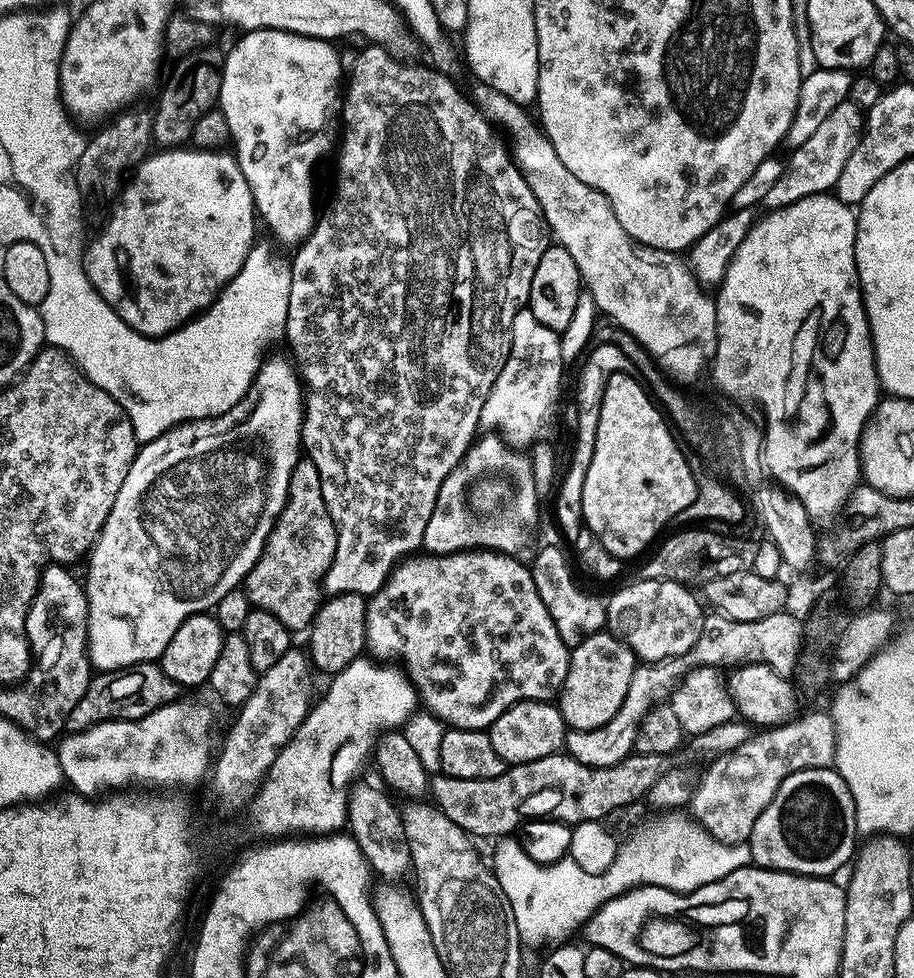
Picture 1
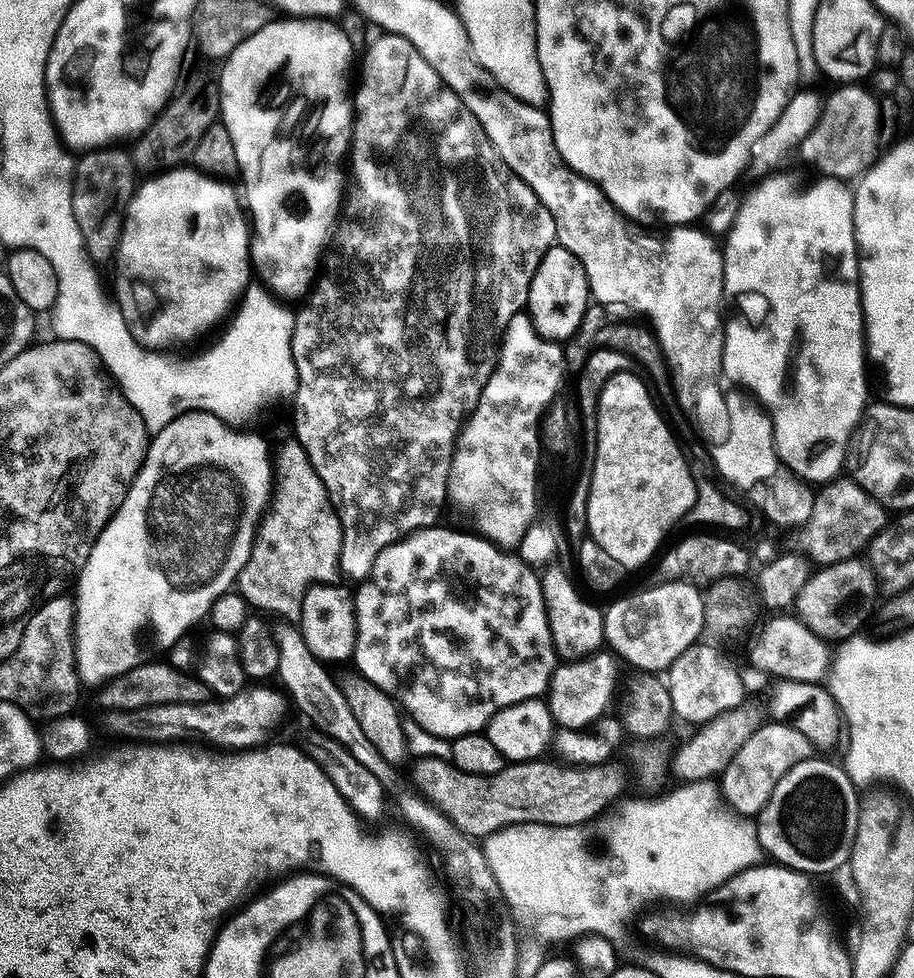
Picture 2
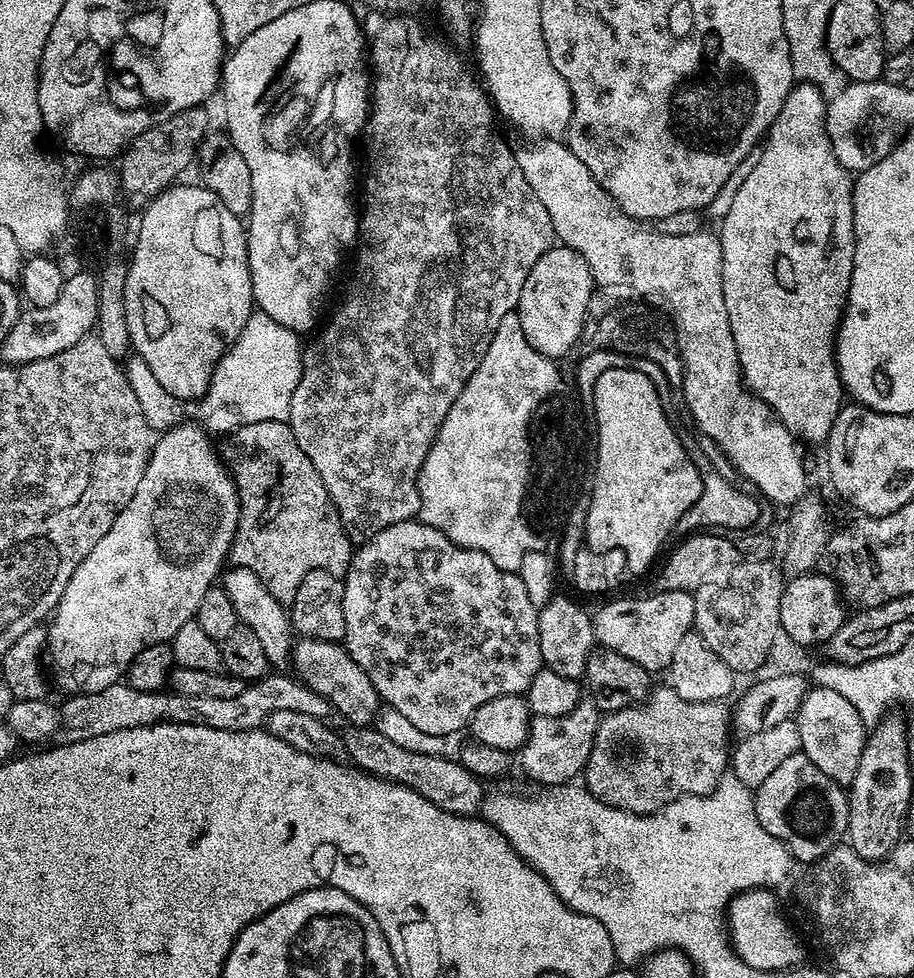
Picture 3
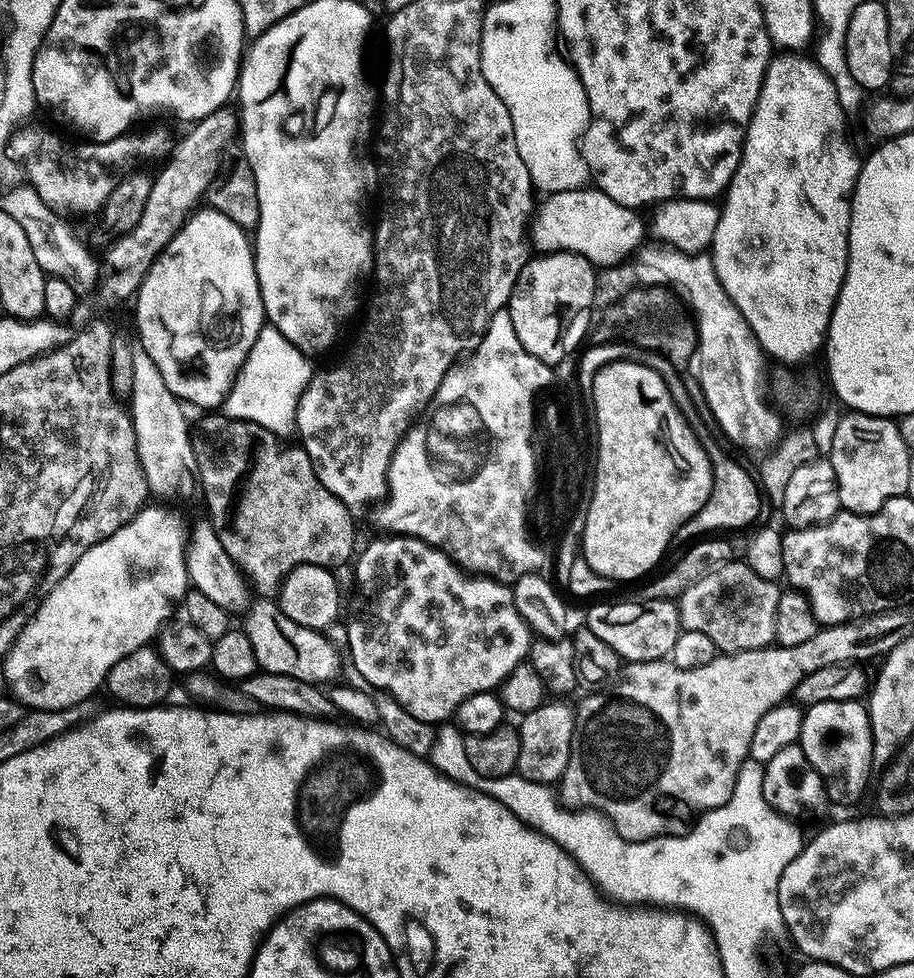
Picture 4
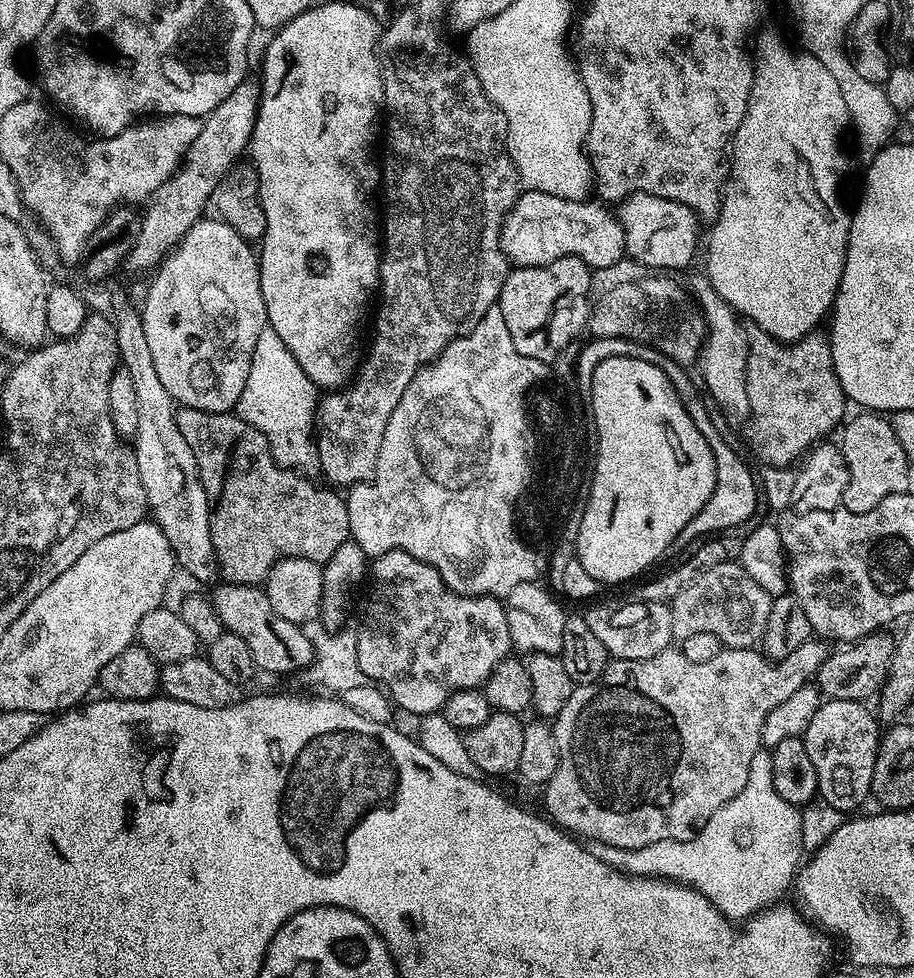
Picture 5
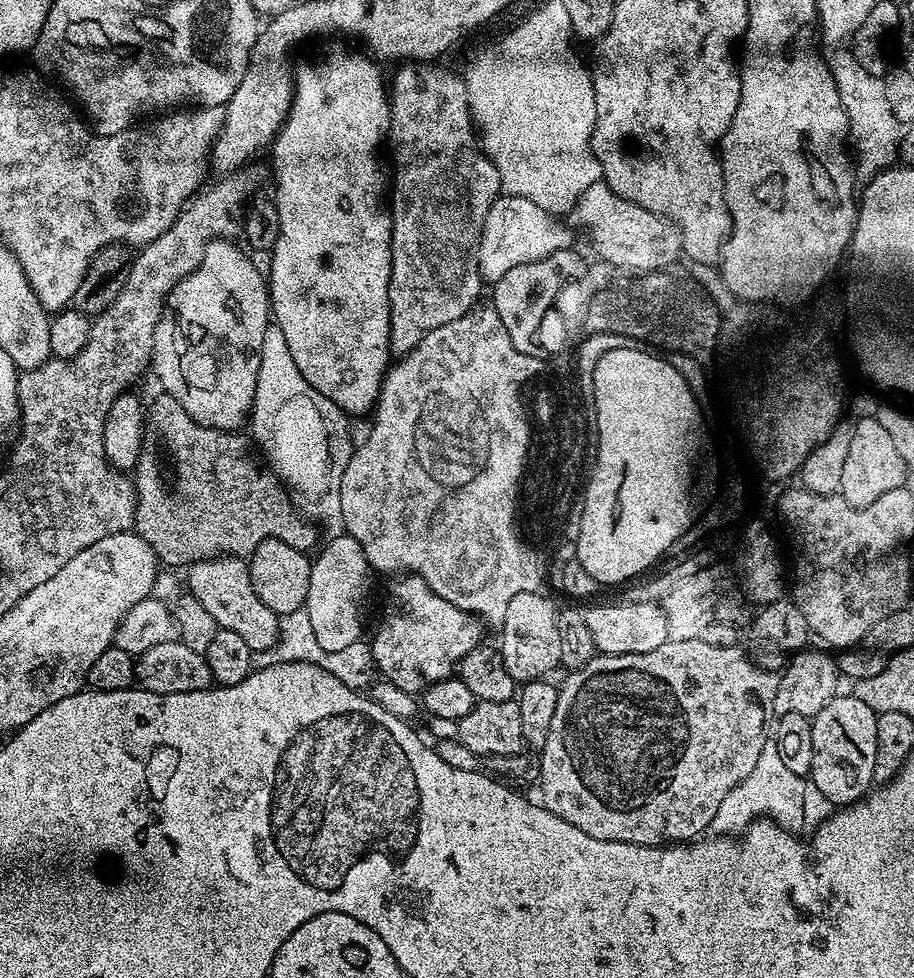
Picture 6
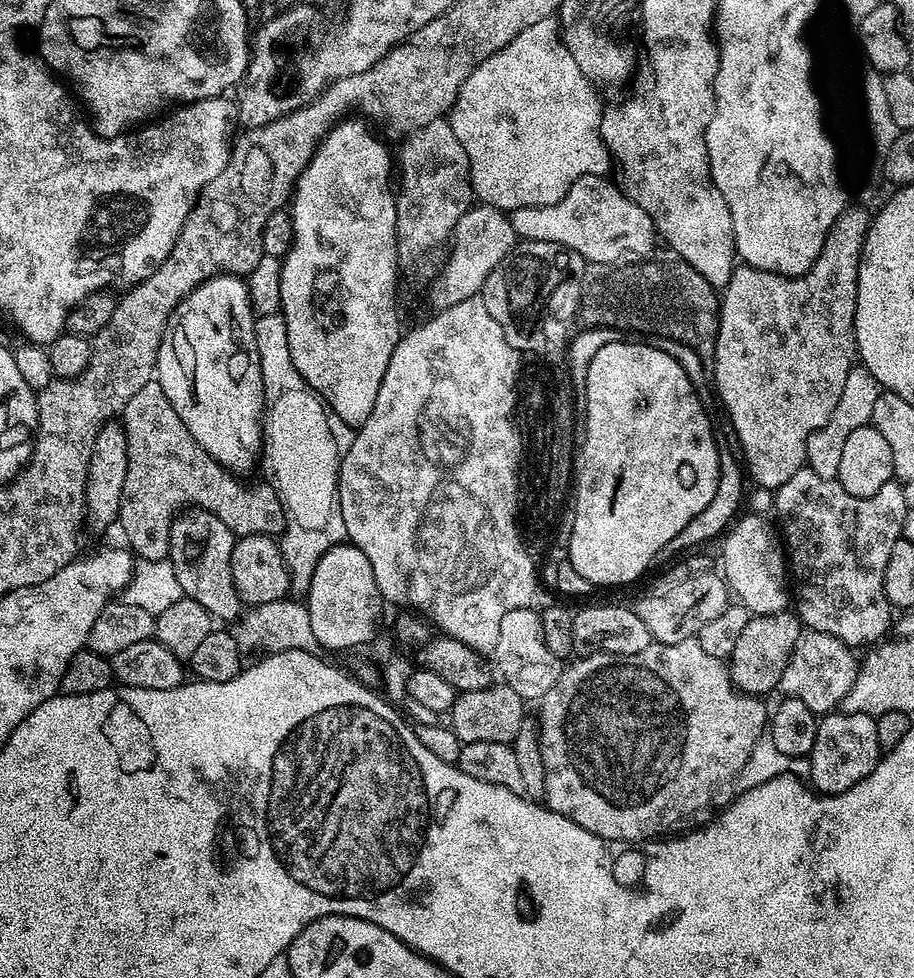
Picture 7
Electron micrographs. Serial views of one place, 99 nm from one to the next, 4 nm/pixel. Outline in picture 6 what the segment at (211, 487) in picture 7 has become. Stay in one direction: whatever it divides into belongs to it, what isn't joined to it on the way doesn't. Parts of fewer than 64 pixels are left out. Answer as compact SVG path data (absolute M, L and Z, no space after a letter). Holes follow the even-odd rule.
M160 394L150 404L146 420L151 431L153 428L164 439L176 463L172 493L164 489L164 480L151 450L141 452L134 469L134 531L154 550L161 565L179 570L217 554L247 558L263 540L270 538L278 538L286 546L301 550L317 547L317 529L300 515L289 489L262 463L254 451L253 441L245 433L244 437L243 431L222 432L219 428L202 426L182 410L182 402L167 394Z

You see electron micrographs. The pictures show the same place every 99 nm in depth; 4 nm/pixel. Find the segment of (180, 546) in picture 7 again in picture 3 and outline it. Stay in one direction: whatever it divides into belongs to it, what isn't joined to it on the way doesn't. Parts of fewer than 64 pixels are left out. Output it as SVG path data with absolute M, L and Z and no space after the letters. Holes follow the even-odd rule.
M300 638L295 641L290 668L306 685L307 689L325 696L337 713L348 719L352 726L368 726L377 718L382 707L380 695L374 690L374 682L366 678L366 670L354 662L343 643L334 640L310 640Z

